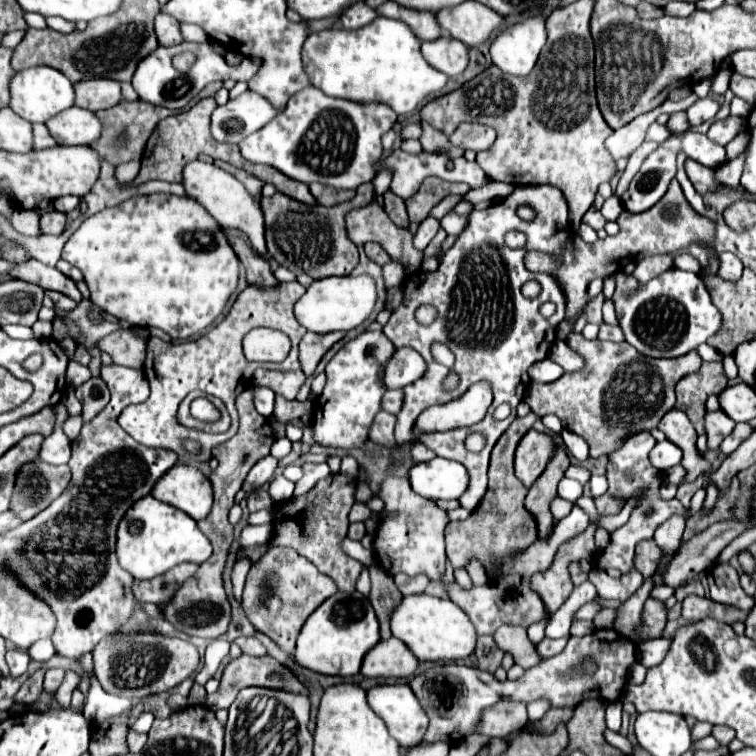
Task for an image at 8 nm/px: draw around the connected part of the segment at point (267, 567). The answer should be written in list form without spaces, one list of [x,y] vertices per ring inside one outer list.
[[[270,546],[248,572],[242,594],[242,608],[256,630],[270,636],[286,654],[290,654],[294,652],[296,638],[306,618],[336,590],[338,586],[334,584],[334,580],[320,574],[318,568],[302,558],[294,548]]]

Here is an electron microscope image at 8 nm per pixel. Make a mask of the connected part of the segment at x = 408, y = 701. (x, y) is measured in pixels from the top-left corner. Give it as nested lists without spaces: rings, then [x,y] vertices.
[[[386,684],[386,686],[374,686],[368,690],[368,704],[370,708],[386,722],[388,732],[398,740],[402,748],[418,746],[424,740],[428,716],[422,710],[416,694],[410,690],[408,684]]]

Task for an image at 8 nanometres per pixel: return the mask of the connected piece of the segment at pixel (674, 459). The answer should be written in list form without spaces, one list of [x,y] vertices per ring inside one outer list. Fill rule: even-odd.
[[[668,440],[658,442],[652,452],[650,452],[650,462],[654,468],[658,468],[660,472],[664,472],[666,468],[672,468],[676,464],[680,464],[682,460],[682,450],[678,450],[678,446],[674,446]]]

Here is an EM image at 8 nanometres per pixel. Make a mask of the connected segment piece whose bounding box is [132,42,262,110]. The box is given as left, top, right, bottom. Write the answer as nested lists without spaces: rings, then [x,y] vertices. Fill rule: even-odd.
[[[182,42],[174,48],[158,48],[154,54],[146,56],[146,62],[142,60],[138,70],[134,72],[134,78],[132,78],[132,86],[134,90],[138,92],[138,96],[146,102],[152,102],[156,106],[164,106],[164,108],[172,108],[172,110],[180,110],[184,108],[194,96],[198,96],[198,92],[210,84],[210,82],[216,82],[216,80],[250,80],[258,68],[260,68],[262,60],[260,58],[244,58],[238,66],[230,66],[220,54],[216,54],[210,44],[192,44],[192,42]],[[182,52],[192,52],[196,54],[196,60],[194,64],[190,66],[188,72],[180,72],[174,68],[172,64],[172,58],[176,54],[182,54]]]

